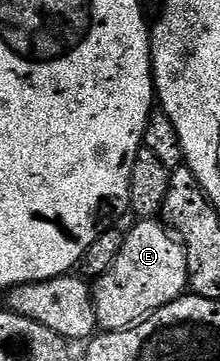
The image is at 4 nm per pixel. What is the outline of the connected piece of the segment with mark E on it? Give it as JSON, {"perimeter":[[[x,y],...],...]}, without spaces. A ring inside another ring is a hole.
{"perimeter":[[[138,220],[135,226],[125,231],[120,256],[116,256],[116,264],[103,278],[97,279],[92,286],[94,311],[99,327],[103,331],[128,330],[137,326],[144,318],[156,313],[160,308],[172,304],[177,298],[187,293],[190,273],[186,260],[186,247],[161,221]]]}

